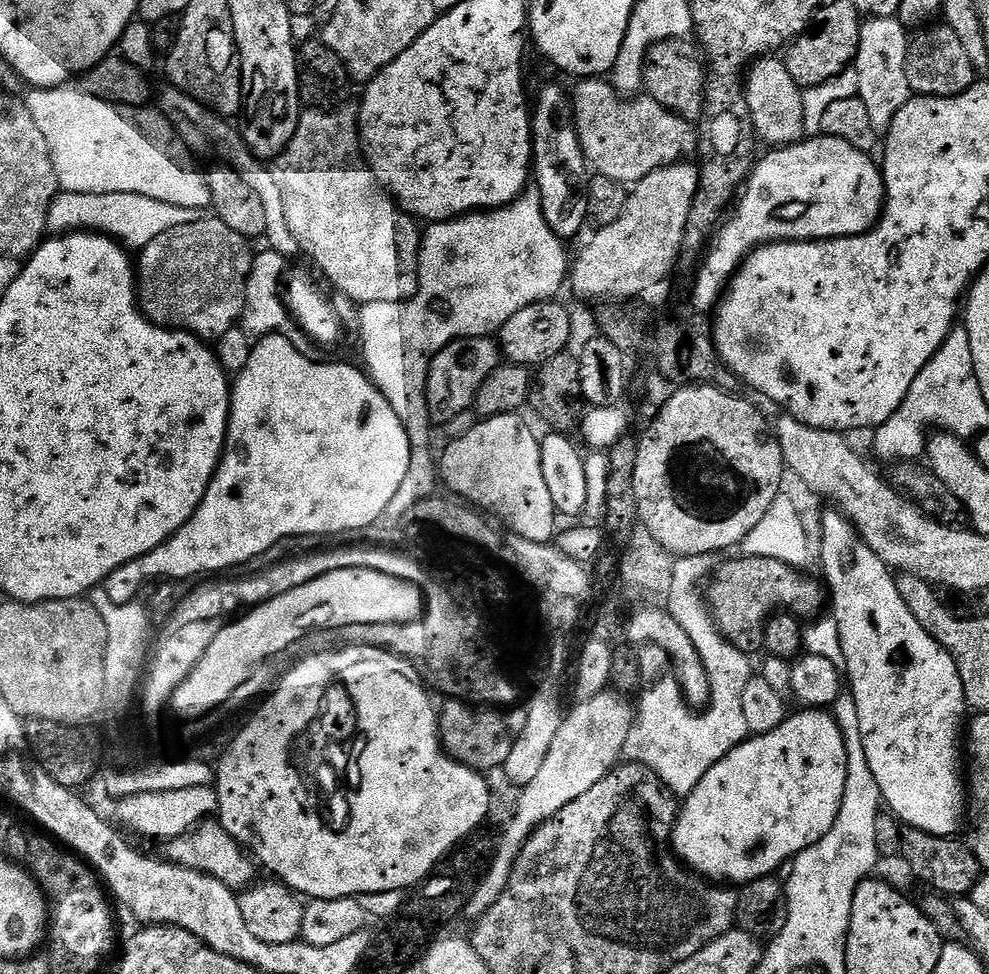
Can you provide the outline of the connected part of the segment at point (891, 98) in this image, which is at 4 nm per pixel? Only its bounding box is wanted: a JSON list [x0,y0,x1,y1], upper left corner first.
[854,16,913,134]

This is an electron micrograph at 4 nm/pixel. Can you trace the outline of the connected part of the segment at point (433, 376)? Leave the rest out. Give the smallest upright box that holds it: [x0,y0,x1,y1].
[423,336,502,426]

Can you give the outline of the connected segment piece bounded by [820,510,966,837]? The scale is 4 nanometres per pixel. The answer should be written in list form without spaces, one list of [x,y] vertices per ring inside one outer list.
[[[835,510],[828,511],[820,520],[820,564],[824,567],[822,580],[830,597],[830,608],[832,604],[830,616],[836,620],[838,626],[841,654],[846,665],[846,684],[857,706],[858,730],[861,732],[862,750],[865,751],[865,760],[870,766],[870,773],[878,784],[887,811],[889,808],[901,820],[901,825],[929,832],[931,836],[955,837],[959,833],[956,831],[959,830],[960,824],[962,828],[962,821],[966,816],[966,780],[962,775],[962,725],[965,723],[966,705],[958,666],[952,655],[929,632],[922,630],[918,618],[910,614],[910,606],[906,606],[906,602],[902,602],[902,594],[898,594],[893,569],[888,568],[886,562],[882,562],[882,558],[878,558],[878,554],[870,550],[870,546],[866,546],[866,542],[856,532],[855,526],[844,515]]]

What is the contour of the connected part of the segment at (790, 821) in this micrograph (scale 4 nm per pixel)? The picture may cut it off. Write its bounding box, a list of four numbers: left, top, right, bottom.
[672,710,847,886]

